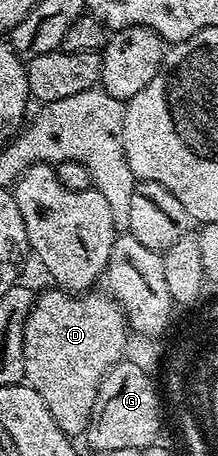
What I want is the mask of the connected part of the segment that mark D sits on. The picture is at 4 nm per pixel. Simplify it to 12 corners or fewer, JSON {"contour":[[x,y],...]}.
{"contour":[[107,292],[37,296],[24,381],[87,434],[128,322]]}

